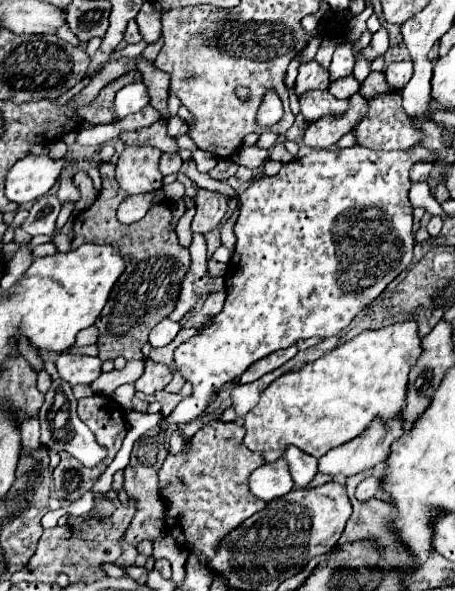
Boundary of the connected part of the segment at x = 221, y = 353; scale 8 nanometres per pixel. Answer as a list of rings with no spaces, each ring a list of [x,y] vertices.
[[[360,145],[350,149],[316,149],[294,163],[282,165],[276,177],[254,181],[240,195],[240,217],[234,225],[238,243],[224,277],[226,303],[208,329],[174,351],[176,369],[194,385],[194,393],[178,404],[168,417],[170,421],[166,419],[162,425],[162,431],[170,424],[196,419],[210,401],[212,391],[234,381],[234,377],[264,355],[286,349],[298,339],[336,335],[410,265],[414,237],[408,173],[418,159],[432,161],[432,155],[418,145],[410,151],[372,151]]]

